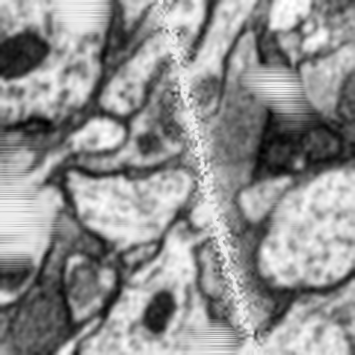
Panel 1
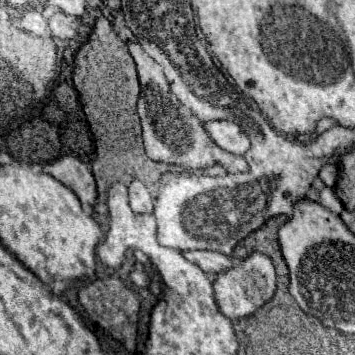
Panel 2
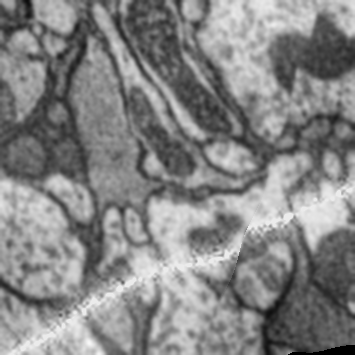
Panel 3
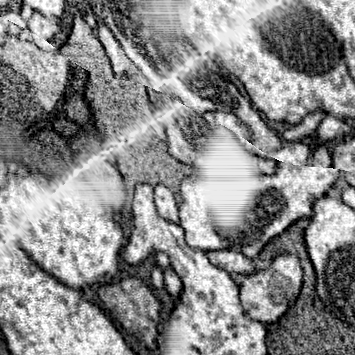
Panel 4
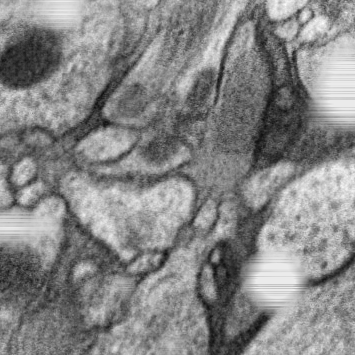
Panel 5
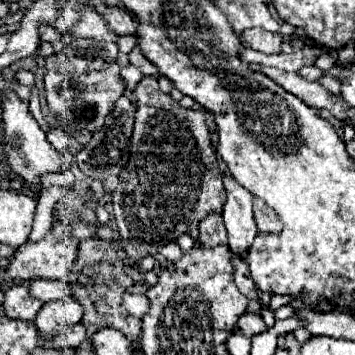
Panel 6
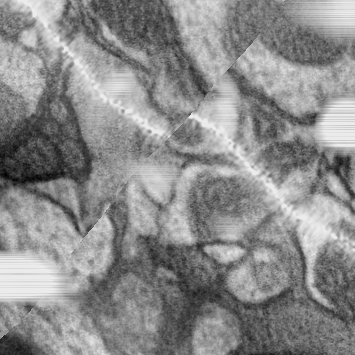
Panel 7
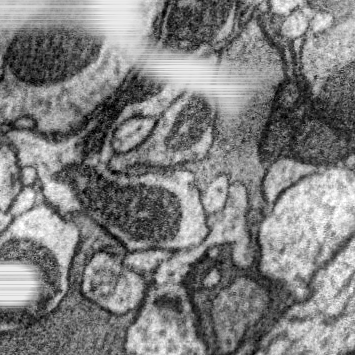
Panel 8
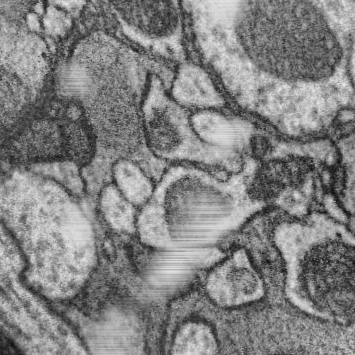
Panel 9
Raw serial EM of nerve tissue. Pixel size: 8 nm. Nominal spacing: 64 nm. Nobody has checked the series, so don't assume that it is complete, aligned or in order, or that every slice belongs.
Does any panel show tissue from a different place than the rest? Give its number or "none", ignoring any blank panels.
6

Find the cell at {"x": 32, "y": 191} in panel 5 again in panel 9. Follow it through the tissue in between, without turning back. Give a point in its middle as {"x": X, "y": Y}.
{"x": 332, "y": 207}

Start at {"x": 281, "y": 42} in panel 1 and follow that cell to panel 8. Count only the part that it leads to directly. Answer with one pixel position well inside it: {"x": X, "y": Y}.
{"x": 295, "y": 25}

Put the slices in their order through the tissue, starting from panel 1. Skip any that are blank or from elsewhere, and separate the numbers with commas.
1, 5, 3, 4, 2, 8, 7, 9

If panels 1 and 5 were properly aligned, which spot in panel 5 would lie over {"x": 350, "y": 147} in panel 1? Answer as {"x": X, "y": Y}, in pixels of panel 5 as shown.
{"x": 347, "y": 136}

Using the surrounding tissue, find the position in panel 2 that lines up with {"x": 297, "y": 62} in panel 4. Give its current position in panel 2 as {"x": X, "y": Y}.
{"x": 307, "y": 74}

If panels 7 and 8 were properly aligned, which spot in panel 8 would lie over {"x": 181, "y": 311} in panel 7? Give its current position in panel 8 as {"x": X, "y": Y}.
{"x": 192, "y": 316}

